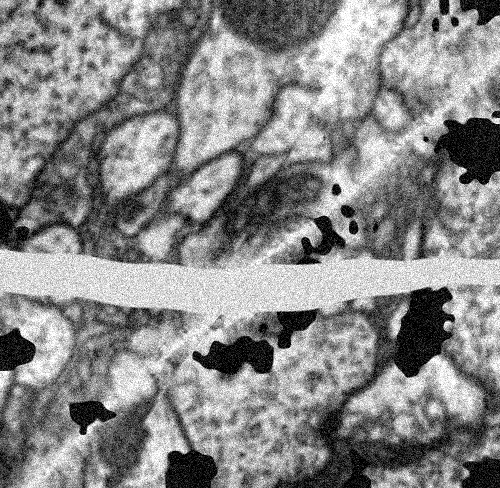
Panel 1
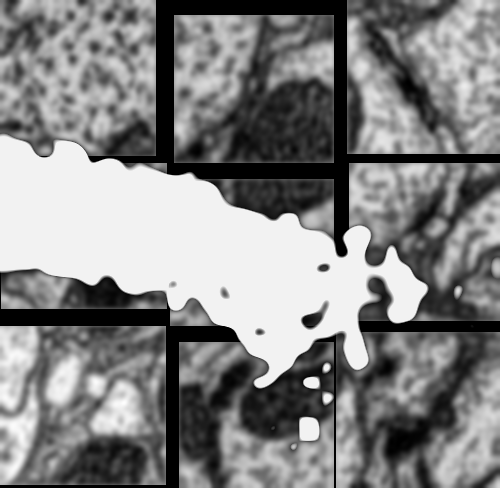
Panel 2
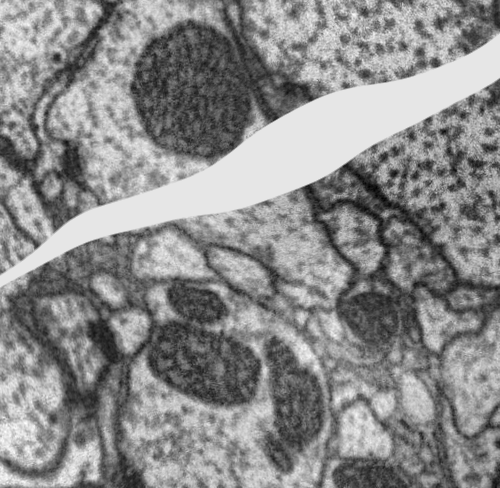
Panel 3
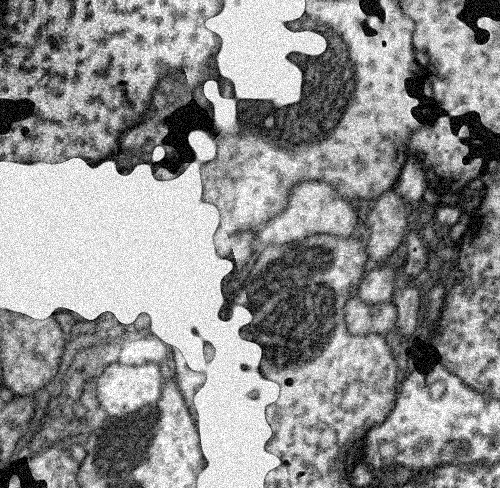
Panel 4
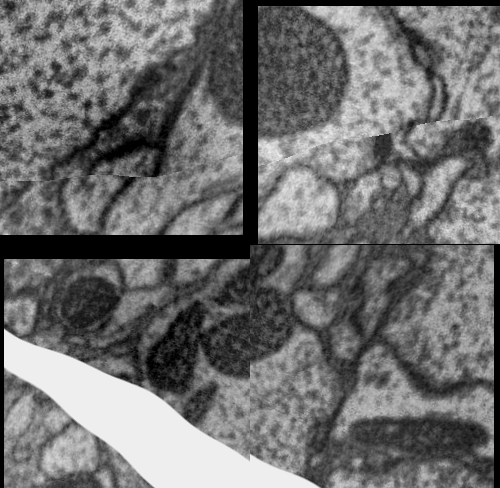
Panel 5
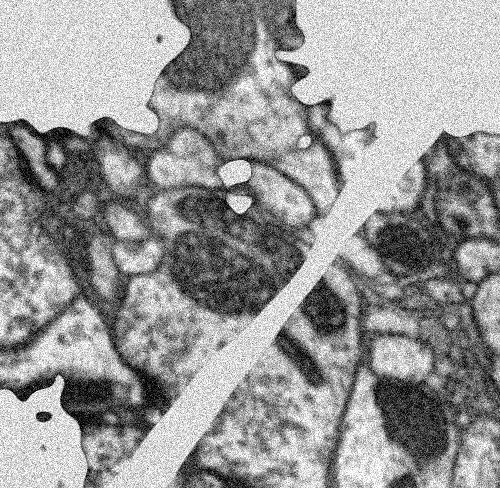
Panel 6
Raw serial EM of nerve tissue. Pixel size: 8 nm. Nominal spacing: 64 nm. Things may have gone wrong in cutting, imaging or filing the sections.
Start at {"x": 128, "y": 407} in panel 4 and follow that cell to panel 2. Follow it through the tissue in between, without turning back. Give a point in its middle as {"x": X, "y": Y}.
{"x": 119, "y": 416}

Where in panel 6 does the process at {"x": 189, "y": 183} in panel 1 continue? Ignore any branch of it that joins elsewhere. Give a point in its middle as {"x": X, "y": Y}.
{"x": 295, "y": 207}

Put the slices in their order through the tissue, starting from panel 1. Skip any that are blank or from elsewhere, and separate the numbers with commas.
1, 4, 6, 5, 3, 2

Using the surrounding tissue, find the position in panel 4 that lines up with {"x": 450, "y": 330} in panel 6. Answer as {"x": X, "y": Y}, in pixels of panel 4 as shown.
{"x": 84, "y": 358}

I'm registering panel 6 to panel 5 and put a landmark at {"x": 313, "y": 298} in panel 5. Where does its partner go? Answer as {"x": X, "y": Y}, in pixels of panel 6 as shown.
{"x": 139, "y": 241}

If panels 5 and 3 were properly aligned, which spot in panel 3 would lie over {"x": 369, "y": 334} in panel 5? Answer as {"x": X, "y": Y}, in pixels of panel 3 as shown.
{"x": 84, "y": 380}

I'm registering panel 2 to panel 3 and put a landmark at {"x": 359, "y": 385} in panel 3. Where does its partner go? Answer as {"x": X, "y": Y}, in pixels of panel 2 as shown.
{"x": 122, "y": 369}

